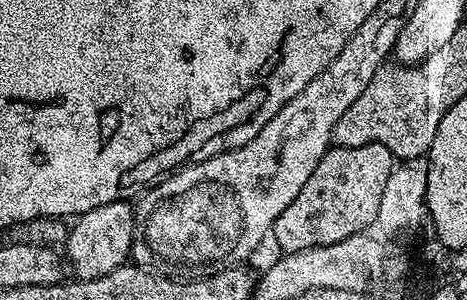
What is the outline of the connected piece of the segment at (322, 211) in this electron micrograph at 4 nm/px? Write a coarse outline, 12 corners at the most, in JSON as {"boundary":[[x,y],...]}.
{"boundary":[[330,147],[275,218],[282,253],[377,224],[395,157]]}

